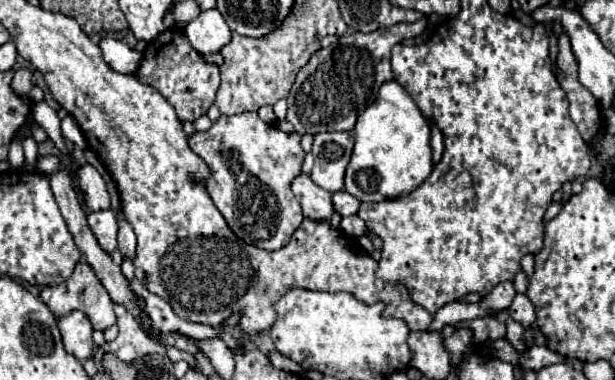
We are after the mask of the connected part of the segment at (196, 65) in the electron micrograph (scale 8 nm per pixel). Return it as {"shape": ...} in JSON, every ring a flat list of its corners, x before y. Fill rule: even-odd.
{"shape":[[175,28,165,30,157,40,147,44,143,62,135,76,163,94,165,100,175,108,177,116,189,122,193,122,201,114,207,114,219,88,219,68,215,64,207,64,201,54,191,48,187,36]]}

